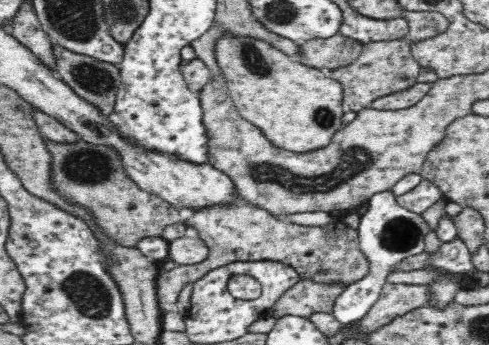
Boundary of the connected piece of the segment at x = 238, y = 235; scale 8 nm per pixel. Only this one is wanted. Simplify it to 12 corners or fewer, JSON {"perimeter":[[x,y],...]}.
{"perimeter":[[246,203],[192,210],[209,252],[158,277],[163,312],[186,283],[240,260],[301,280],[367,274],[357,230],[298,225]]}

